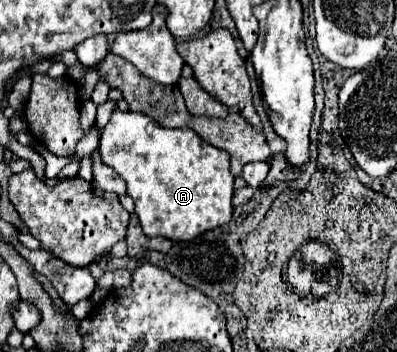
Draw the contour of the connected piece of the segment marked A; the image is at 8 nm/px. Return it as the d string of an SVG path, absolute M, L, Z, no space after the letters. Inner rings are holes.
M114 111L100 139L100 157L104 165L112 167L124 181L126 193L134 199L134 211L140 219L142 231L148 237L166 237L172 241L192 241L204 231L226 225L232 217L234 177L228 165L228 153L202 145L204 141L192 129L166 129L146 115Z

